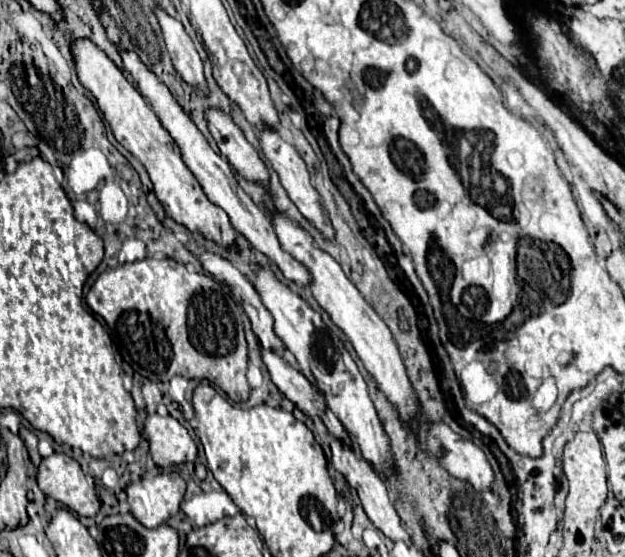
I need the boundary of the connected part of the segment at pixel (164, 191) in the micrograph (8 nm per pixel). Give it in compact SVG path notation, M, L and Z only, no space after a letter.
M74 38L70 42L70 52L76 60L76 74L80 84L88 88L96 98L104 120L114 132L114 138L148 170L154 182L154 192L162 202L166 214L178 224L202 232L206 238L218 242L220 246L230 246L234 242L236 230L232 228L226 212L208 200L198 180L192 176L192 172L188 172L184 160L180 160L176 144L172 144L172 140L168 140L168 132L164 132L164 128L156 124L156 116L148 112L148 104L144 104L140 92L136 92L136 88L132 88L132 84L124 78L122 70L90 38Z

